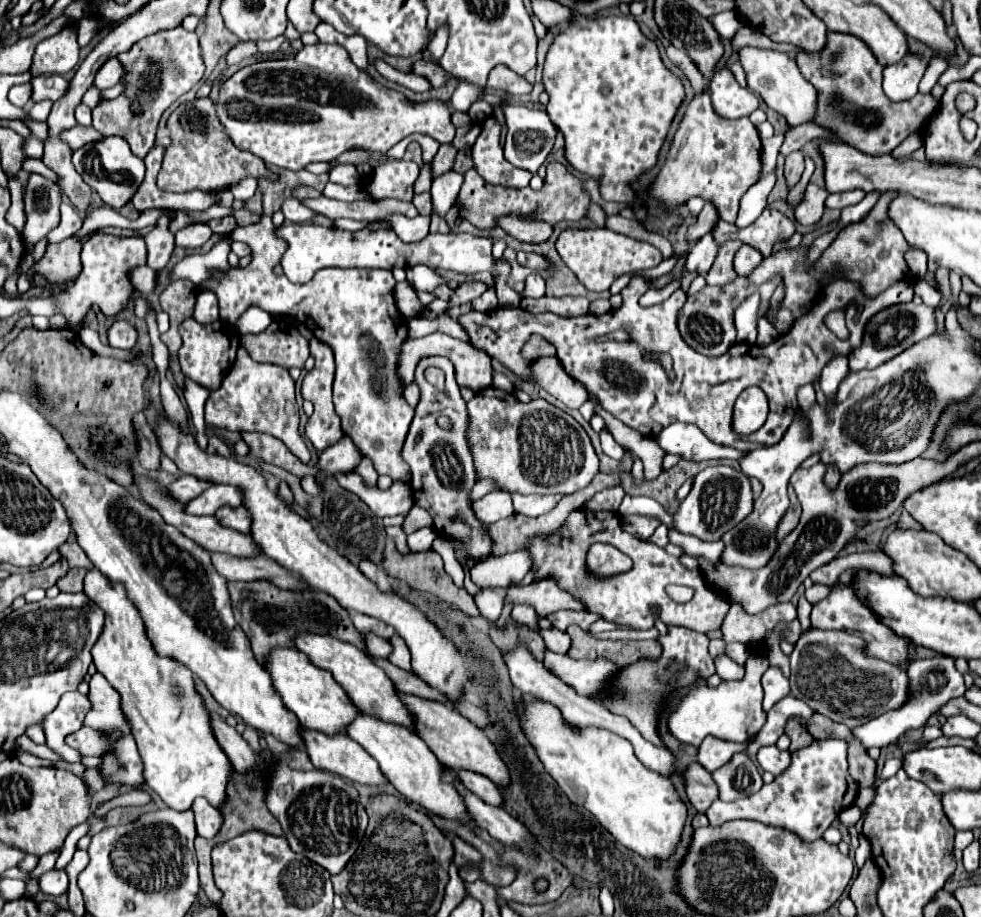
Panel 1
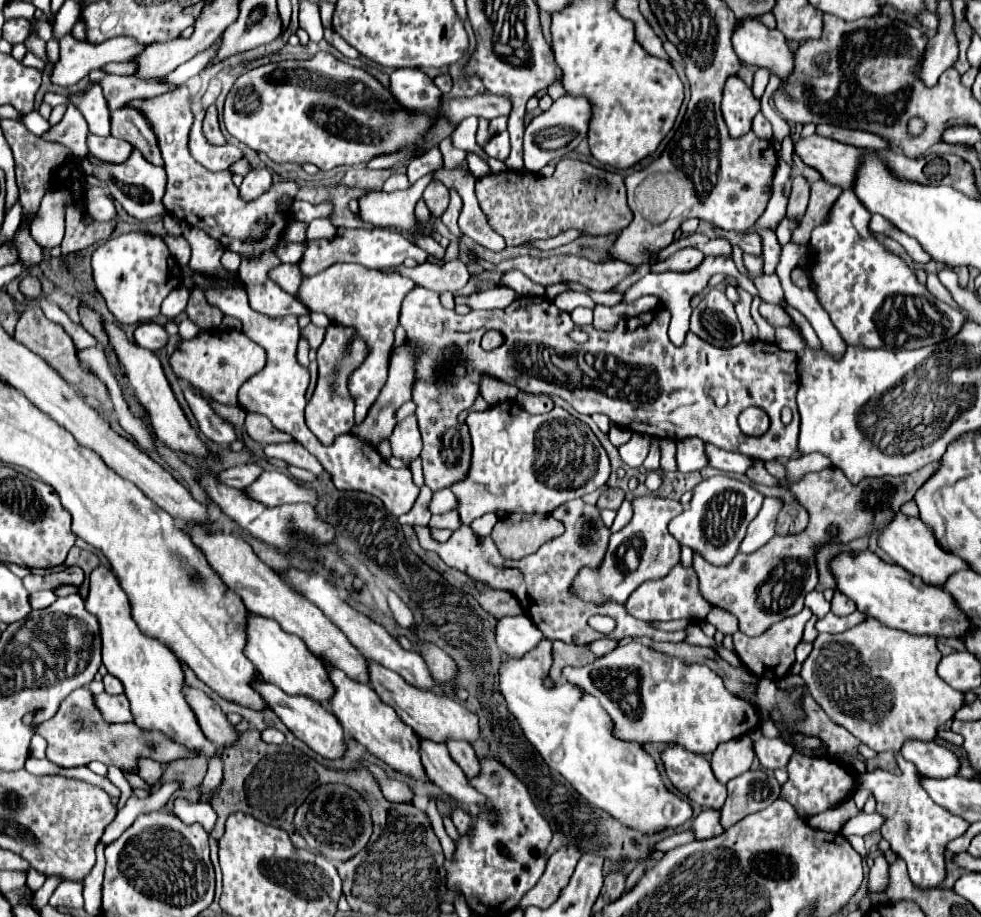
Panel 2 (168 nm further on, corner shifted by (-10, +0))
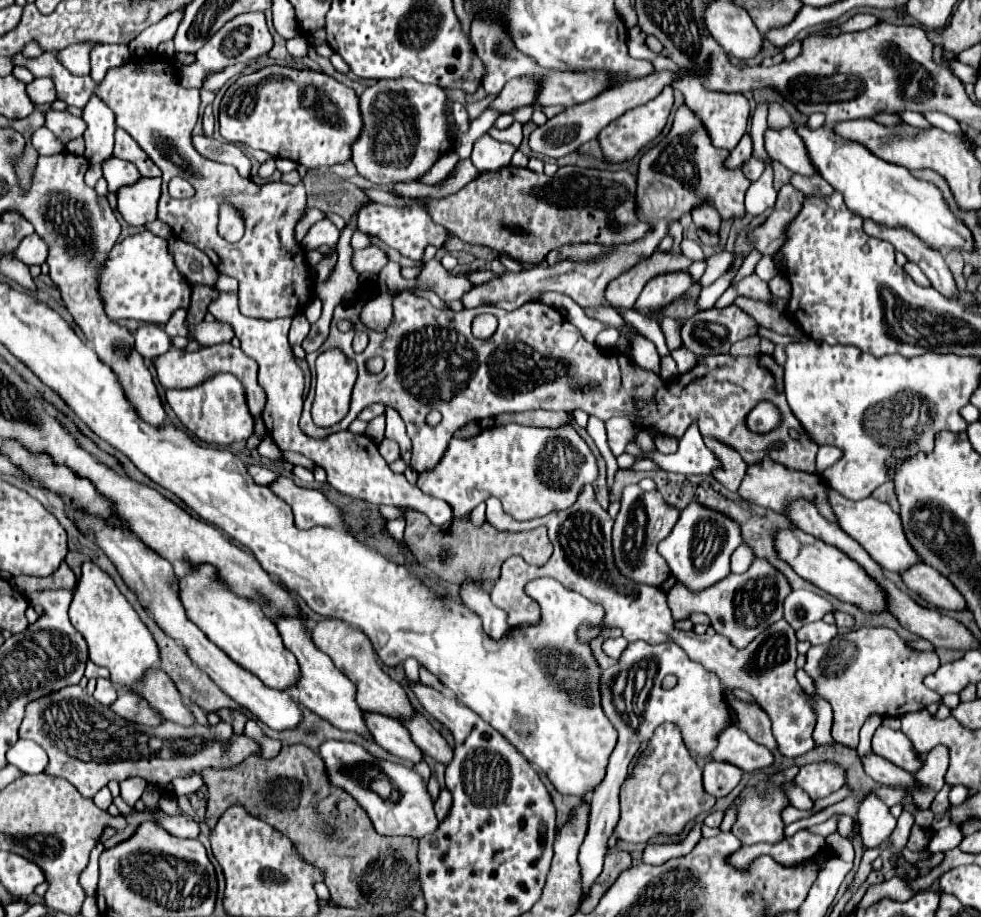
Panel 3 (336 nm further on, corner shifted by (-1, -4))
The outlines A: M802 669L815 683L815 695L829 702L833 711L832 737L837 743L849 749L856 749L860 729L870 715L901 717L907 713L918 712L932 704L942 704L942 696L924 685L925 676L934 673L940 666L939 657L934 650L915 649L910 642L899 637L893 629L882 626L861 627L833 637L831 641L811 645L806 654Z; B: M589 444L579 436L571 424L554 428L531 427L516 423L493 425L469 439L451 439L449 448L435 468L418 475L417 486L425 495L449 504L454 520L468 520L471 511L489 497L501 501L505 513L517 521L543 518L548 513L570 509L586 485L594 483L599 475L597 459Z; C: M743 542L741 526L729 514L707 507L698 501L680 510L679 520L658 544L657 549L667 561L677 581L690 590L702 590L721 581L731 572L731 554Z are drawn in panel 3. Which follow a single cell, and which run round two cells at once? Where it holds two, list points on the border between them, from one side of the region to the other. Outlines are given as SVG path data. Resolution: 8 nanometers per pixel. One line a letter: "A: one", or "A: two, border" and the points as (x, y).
A: one
B: one
C: one

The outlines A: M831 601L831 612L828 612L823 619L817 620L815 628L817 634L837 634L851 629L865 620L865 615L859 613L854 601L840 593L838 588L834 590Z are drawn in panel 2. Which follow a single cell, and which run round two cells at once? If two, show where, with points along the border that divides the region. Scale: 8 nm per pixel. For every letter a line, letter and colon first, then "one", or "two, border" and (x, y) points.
A: two, border (857, 610), (845, 616), (831, 612)

